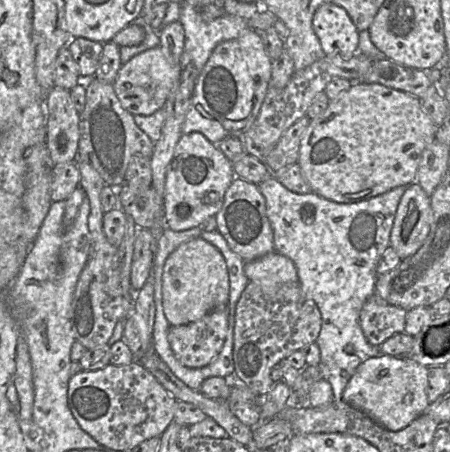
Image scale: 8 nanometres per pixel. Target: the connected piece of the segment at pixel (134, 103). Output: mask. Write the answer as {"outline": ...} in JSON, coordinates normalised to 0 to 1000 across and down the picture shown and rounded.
{"outline":[[[349,102],[298,124],[273,142],[249,188],[280,246],[296,257],[333,257],[367,235],[376,208],[400,184],[402,162],[402,137],[387,133],[371,113]]]}

